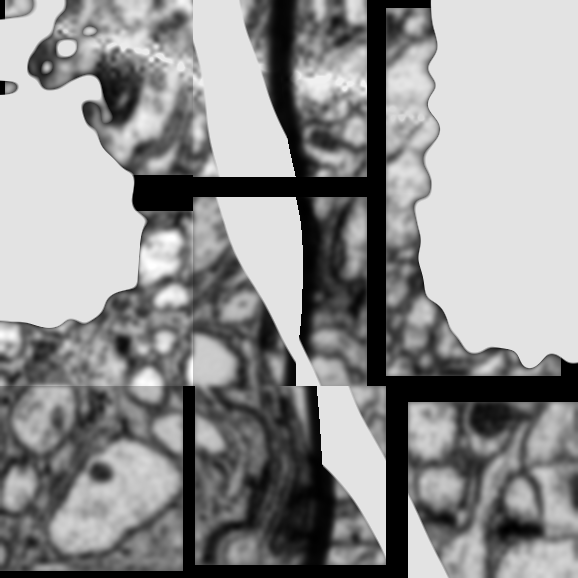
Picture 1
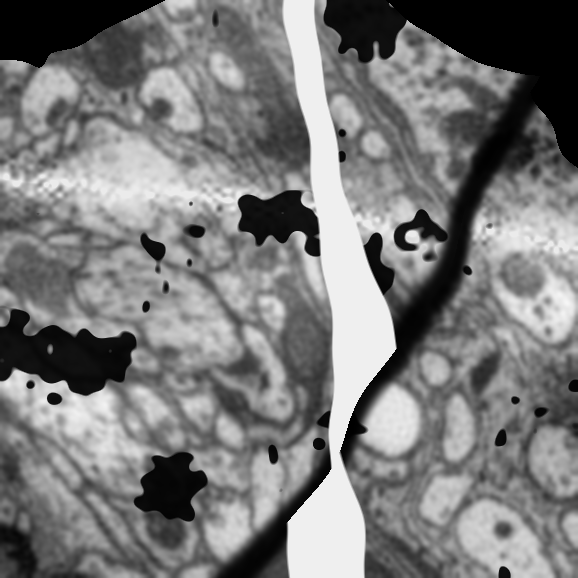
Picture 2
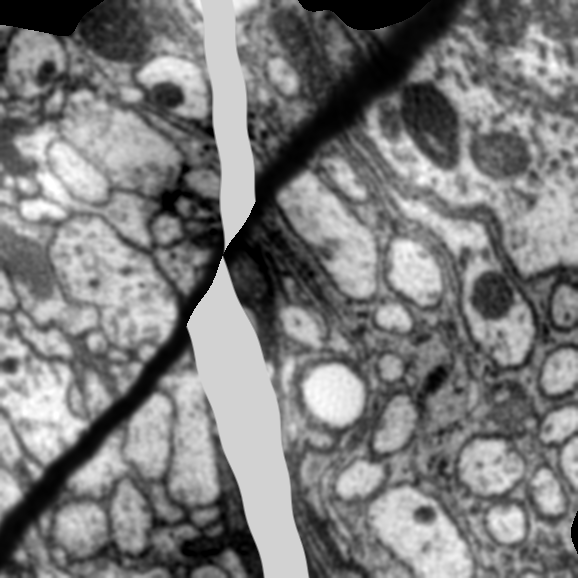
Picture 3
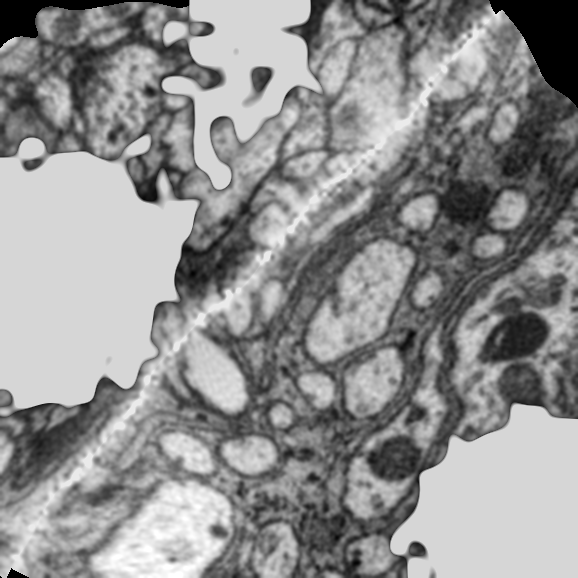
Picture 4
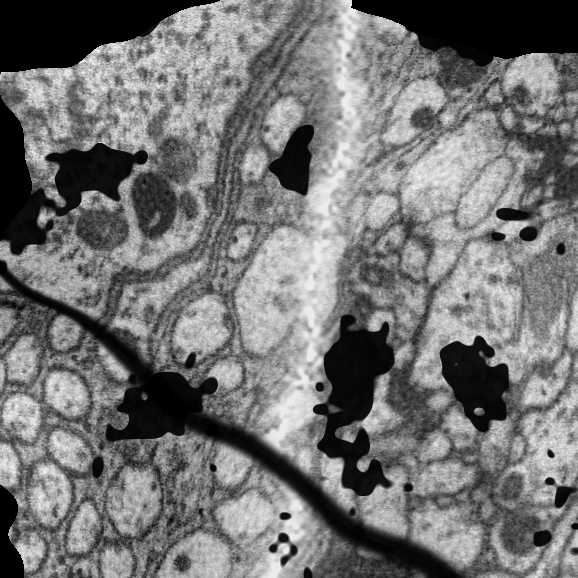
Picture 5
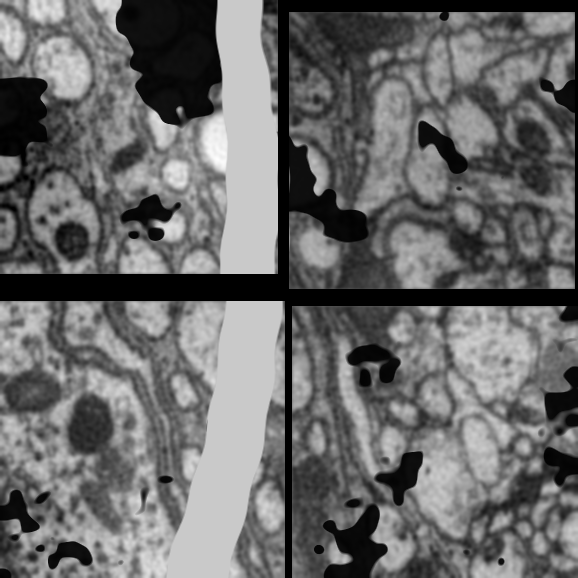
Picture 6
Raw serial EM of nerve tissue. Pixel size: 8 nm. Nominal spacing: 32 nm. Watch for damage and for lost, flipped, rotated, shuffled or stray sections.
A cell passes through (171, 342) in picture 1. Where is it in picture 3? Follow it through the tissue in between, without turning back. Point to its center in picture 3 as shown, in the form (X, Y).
(391, 368)

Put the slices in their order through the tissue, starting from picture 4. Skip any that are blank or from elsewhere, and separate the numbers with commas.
4, 1, 3, 5, 2, 6

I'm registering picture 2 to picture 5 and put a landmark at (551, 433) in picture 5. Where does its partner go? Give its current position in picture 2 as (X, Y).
(82, 410)

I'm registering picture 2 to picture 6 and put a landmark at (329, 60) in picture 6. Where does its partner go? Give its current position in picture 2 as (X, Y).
(379, 544)

